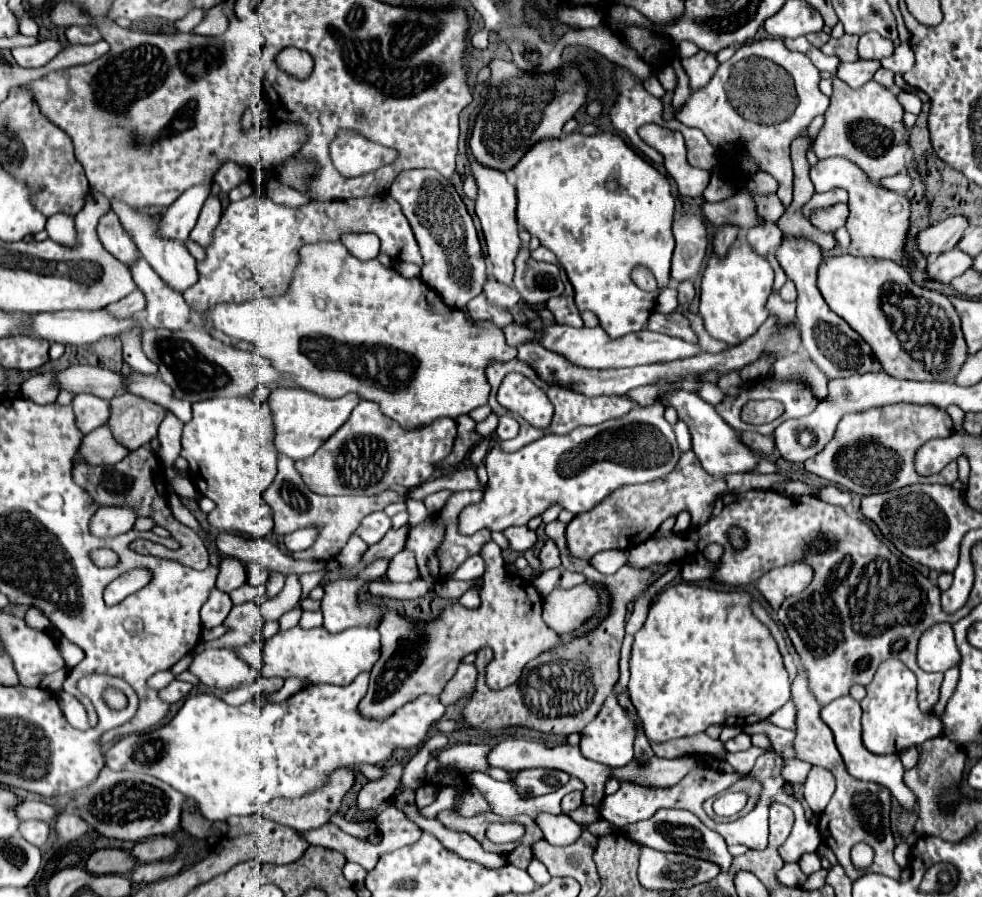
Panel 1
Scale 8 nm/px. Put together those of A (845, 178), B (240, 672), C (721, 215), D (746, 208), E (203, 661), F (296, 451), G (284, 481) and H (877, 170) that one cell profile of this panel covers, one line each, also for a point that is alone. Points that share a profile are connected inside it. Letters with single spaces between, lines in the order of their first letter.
A
B E
C D
F
G
H

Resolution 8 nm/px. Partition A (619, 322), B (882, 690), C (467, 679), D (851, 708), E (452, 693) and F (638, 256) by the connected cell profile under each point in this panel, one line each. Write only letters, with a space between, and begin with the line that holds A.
A F
B
C E
D

